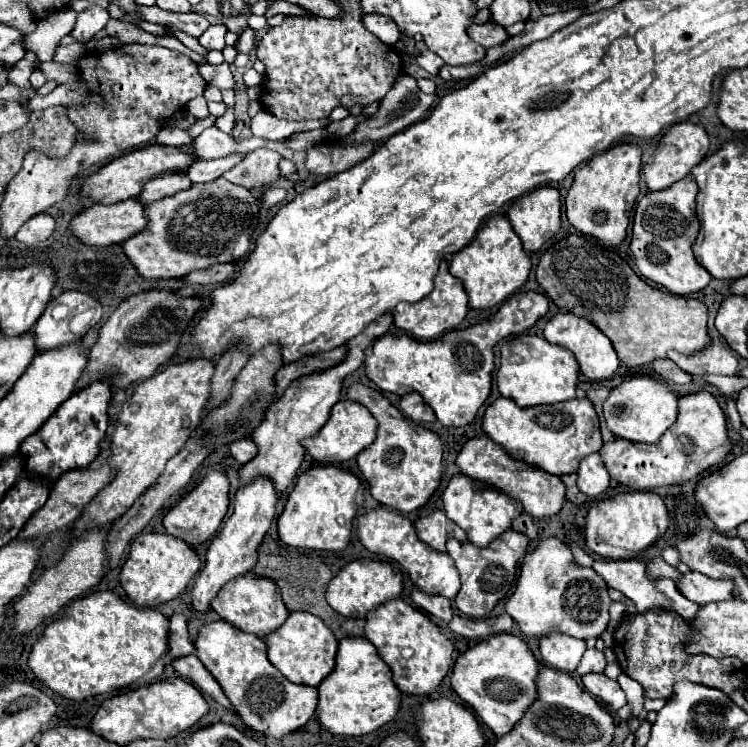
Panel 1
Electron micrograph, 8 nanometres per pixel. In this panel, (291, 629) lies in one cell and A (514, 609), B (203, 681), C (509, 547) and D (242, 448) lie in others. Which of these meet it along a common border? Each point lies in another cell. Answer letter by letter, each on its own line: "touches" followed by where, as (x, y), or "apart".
A: apart
B: apart
C: apart
D: apart

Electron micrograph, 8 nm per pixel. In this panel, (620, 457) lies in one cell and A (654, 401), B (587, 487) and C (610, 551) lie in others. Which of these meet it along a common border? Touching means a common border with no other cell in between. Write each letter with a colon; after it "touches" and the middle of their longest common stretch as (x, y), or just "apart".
A: touches (660, 437)
B: touches (604, 465)
C: touches (642, 490)

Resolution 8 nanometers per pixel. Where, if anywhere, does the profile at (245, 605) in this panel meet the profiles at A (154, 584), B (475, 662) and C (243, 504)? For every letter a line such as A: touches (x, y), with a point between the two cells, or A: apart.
A: apart
B: apart
C: touches (224, 585)

